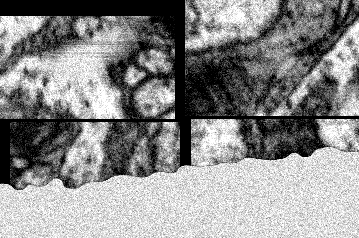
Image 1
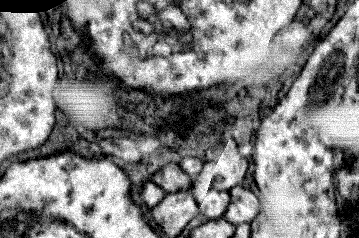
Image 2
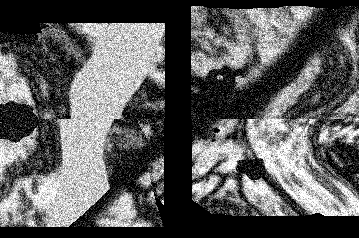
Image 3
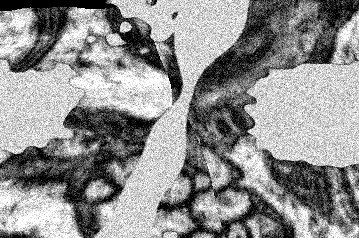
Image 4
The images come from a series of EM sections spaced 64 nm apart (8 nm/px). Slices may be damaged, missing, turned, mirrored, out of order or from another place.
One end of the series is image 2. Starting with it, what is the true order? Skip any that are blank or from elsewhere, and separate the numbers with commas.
2, 3, 1, 4

